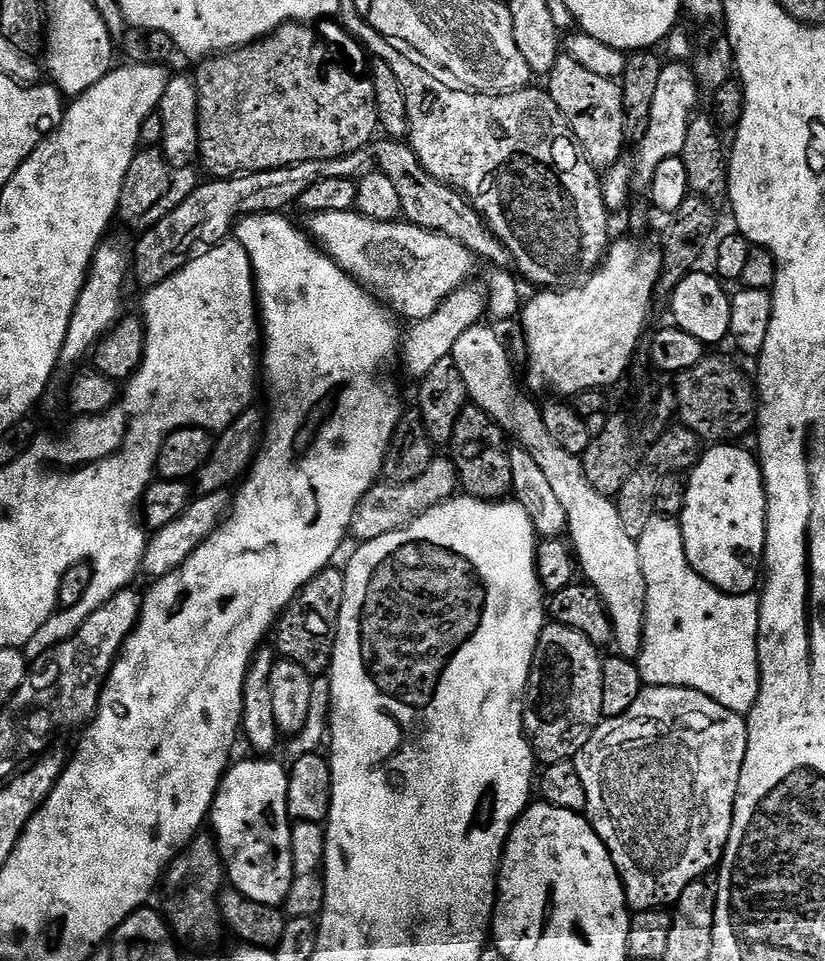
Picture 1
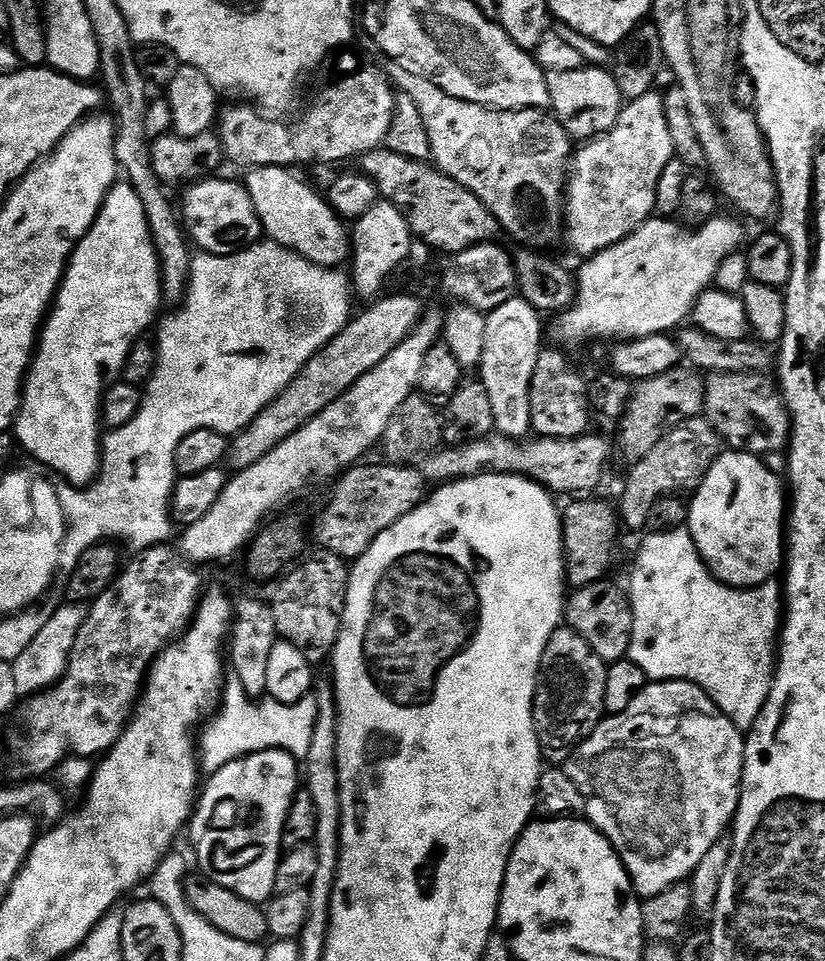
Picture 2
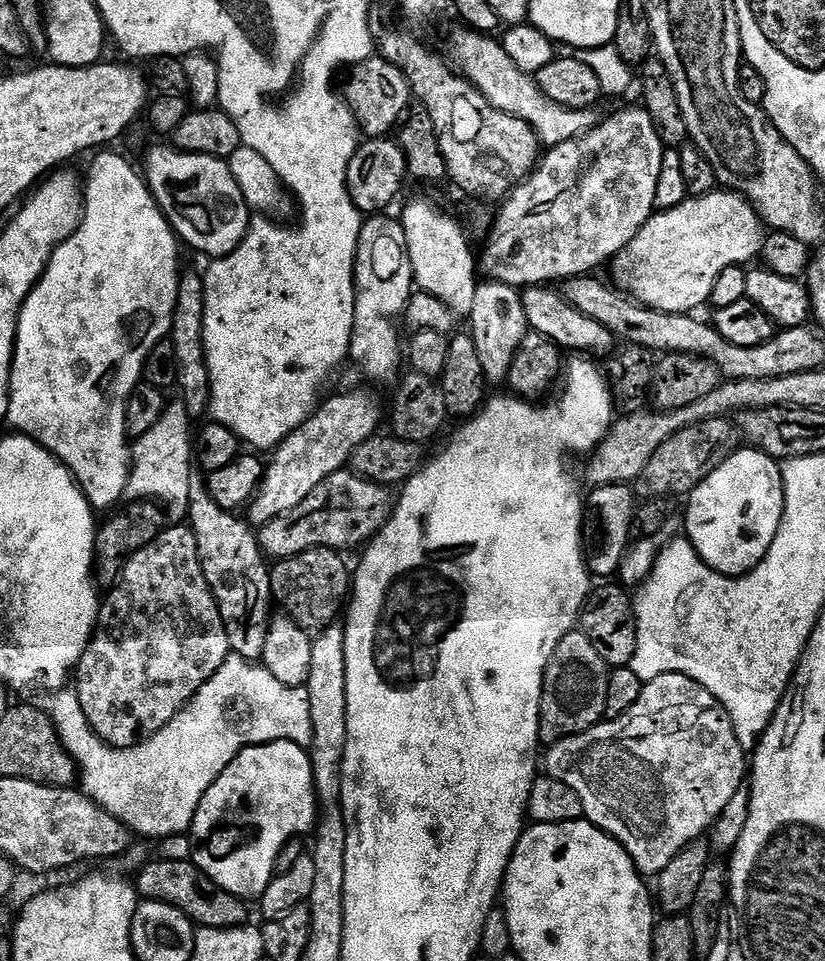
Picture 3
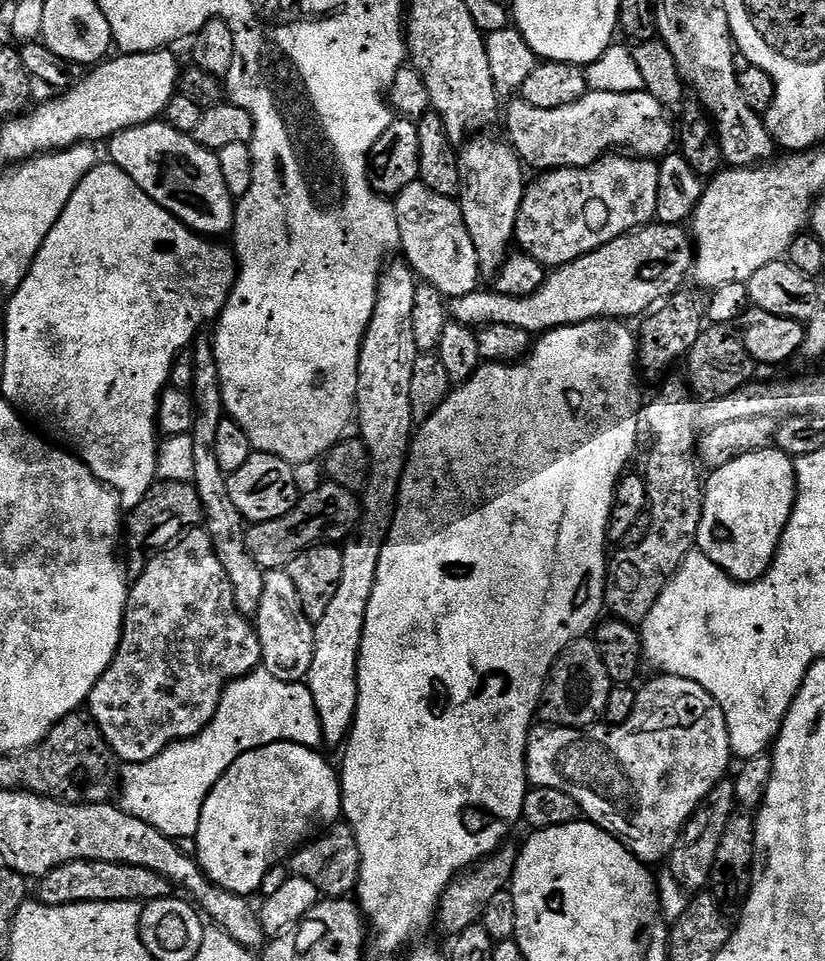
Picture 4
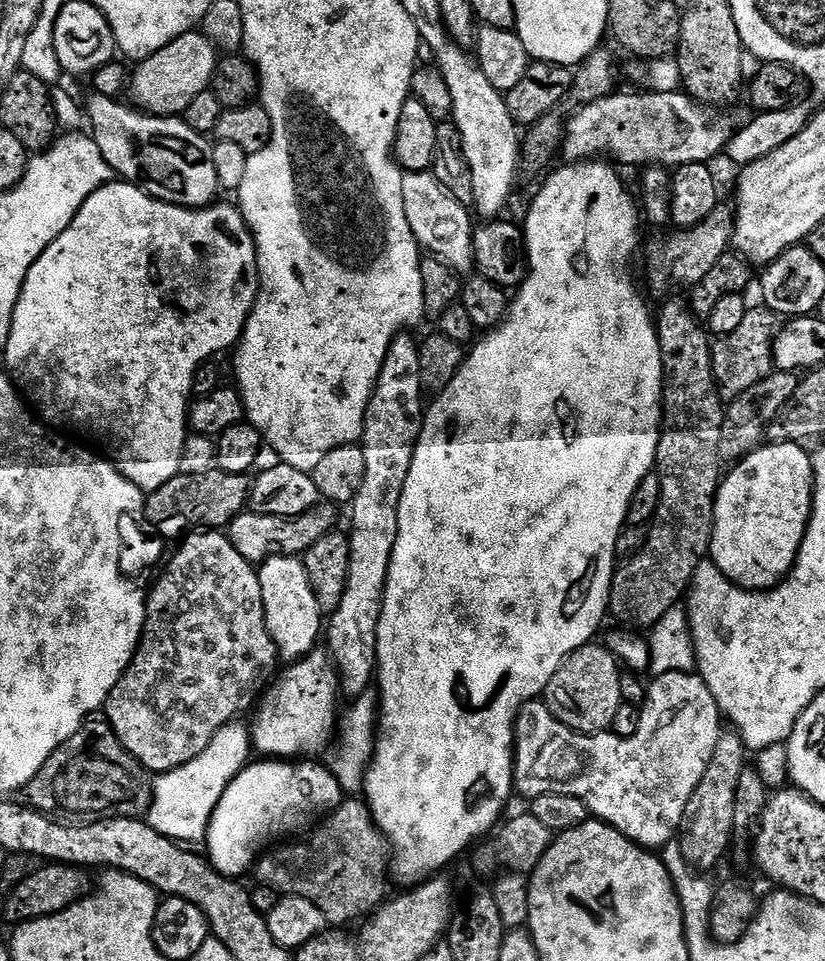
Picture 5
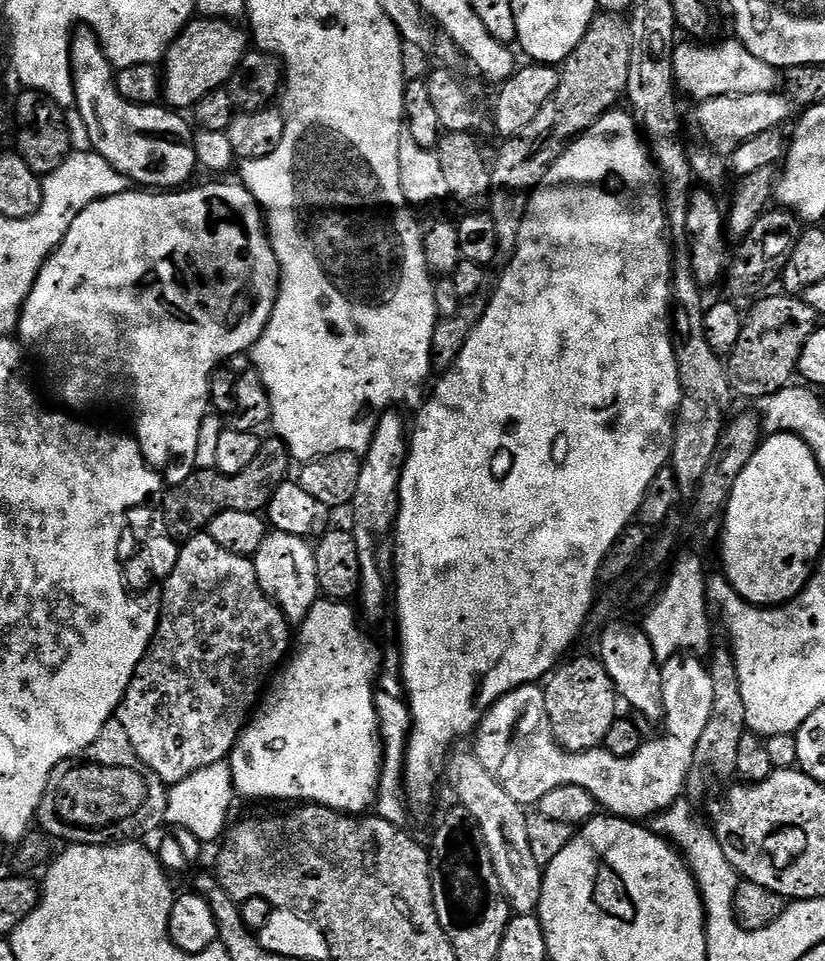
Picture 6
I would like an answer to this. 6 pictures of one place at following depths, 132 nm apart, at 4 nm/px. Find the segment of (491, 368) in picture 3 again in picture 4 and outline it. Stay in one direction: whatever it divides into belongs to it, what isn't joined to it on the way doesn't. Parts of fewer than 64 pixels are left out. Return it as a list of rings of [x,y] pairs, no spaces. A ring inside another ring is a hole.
[[[480,134],[469,139],[459,153],[458,203],[466,230],[470,230],[470,242],[474,242],[474,254],[478,254],[480,275],[495,278],[510,255],[508,243],[511,245],[516,235],[516,223],[526,187],[526,168],[511,143],[503,140],[503,144],[488,135]]]

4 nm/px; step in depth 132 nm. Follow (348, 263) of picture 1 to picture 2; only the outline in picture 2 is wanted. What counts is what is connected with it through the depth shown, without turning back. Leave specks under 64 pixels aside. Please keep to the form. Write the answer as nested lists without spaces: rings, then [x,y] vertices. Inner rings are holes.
[[[272,165],[254,168],[247,173],[246,187],[254,210],[260,218],[263,235],[318,266],[340,268],[343,260],[347,261],[350,256],[349,229],[346,227],[345,221],[341,220],[336,211],[329,206],[327,199],[321,193],[319,196],[306,181],[299,180],[294,173],[292,168],[279,168]]]

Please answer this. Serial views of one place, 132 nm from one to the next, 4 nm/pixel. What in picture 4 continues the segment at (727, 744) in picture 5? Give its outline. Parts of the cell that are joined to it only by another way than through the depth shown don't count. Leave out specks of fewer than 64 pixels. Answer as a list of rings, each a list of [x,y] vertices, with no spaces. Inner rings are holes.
[[[731,779],[721,780],[714,790],[696,808],[696,813],[688,819],[684,831],[680,833],[680,840],[667,857],[667,871],[678,878],[678,886],[682,886],[689,894],[700,894],[709,887],[714,870],[714,858],[718,858],[718,846],[722,843],[722,834],[726,830],[726,822],[737,811],[736,786]]]

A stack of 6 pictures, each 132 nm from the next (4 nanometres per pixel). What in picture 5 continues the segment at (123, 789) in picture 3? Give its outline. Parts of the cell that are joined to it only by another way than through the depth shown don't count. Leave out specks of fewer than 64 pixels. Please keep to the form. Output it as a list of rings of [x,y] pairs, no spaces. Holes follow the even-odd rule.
[[[233,722],[222,726],[222,730],[218,730],[218,734],[214,734],[214,738],[206,746],[206,750],[202,750],[202,754],[198,754],[198,758],[169,772],[161,772],[153,779],[152,805],[148,808],[146,819],[151,828],[158,830],[158,834],[177,842],[183,842],[188,846],[195,845],[195,840],[203,841],[207,837],[212,812],[226,790],[226,786],[250,760],[250,756],[248,756],[248,752],[250,753],[250,728],[247,723],[240,723]]]

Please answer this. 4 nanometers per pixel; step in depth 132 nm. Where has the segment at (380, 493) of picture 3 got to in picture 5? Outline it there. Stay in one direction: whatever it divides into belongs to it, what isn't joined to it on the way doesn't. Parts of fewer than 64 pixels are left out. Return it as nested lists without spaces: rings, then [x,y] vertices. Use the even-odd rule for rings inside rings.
[[[331,502],[315,504],[310,510],[297,516],[263,516],[245,510],[228,524],[226,535],[234,550],[242,554],[242,558],[246,558],[254,566],[259,566],[271,556],[299,557],[310,546],[314,546],[318,538],[322,538],[337,527],[336,512],[338,512],[337,505]]]

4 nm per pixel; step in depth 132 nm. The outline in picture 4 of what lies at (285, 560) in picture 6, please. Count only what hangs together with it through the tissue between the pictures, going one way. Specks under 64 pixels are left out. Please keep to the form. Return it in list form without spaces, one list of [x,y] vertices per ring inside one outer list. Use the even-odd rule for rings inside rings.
[[[268,570],[264,574],[262,602],[254,617],[254,627],[260,639],[260,663],[274,678],[282,678],[283,683],[299,684],[307,681],[308,671],[314,662],[314,621],[306,618],[306,610],[302,610],[302,598],[298,598],[298,590],[289,578],[287,571]]]

